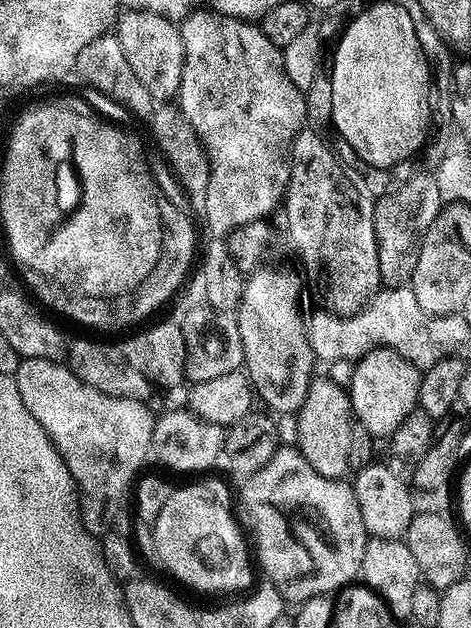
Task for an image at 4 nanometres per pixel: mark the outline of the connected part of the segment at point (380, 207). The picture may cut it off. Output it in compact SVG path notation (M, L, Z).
M429 173L413 175L406 183L399 184L394 191L376 196L373 204L373 220L382 288L408 287L412 284L415 261L419 261L421 242L442 206L439 188L434 176Z

